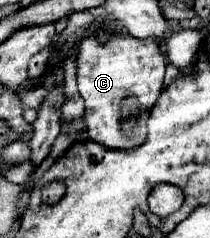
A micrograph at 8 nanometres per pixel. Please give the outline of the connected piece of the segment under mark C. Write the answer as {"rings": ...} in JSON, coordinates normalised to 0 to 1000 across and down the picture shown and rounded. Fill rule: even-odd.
{"rings":[[[476,134],[438,160],[410,160],[381,185],[381,235],[362,269],[371,269],[371,378],[410,445],[400,521],[419,580],[533,630],[667,613],[676,563],[610,571],[581,546],[571,429],[590,412],[638,403],[657,420],[667,479],[695,479],[743,437],[743,412],[781,370],[781,286],[790,286],[752,176],[724,176],[714,160],[667,168],[629,151],[571,168],[562,134]]]}

